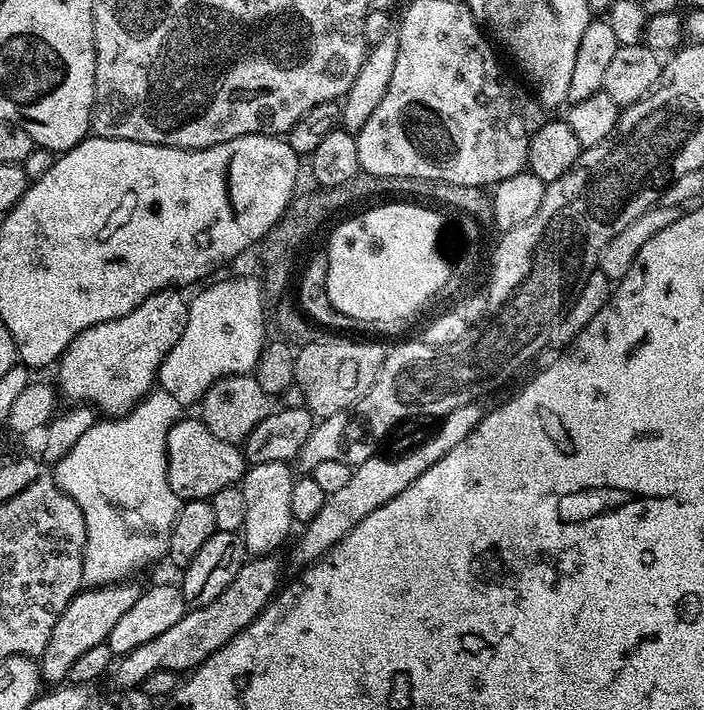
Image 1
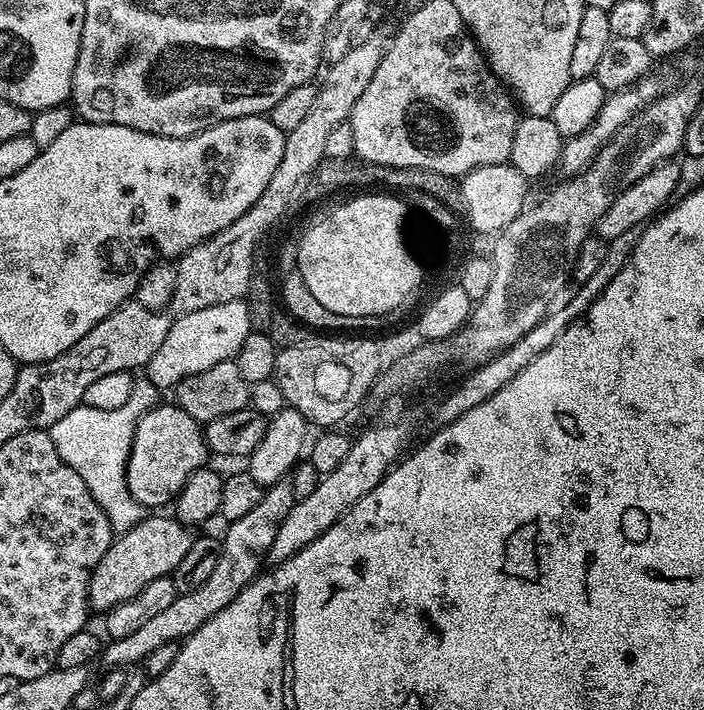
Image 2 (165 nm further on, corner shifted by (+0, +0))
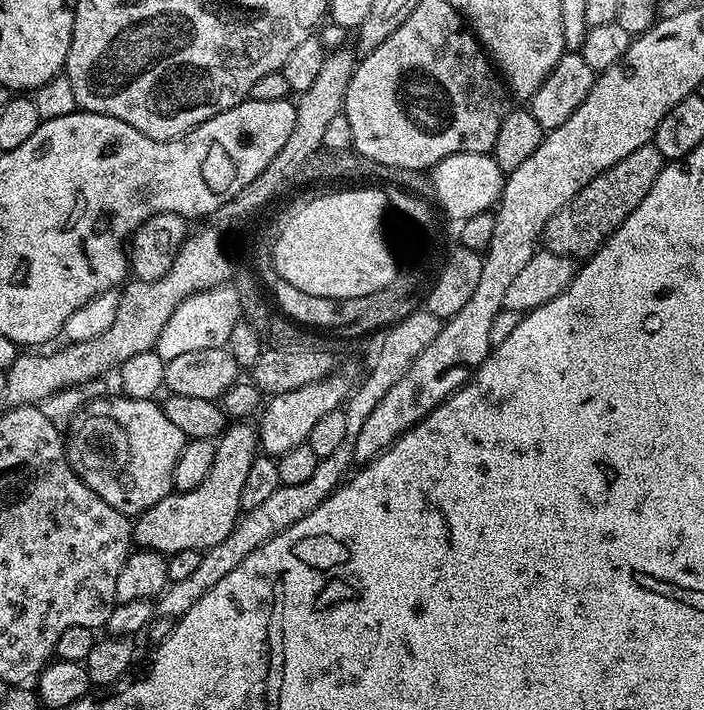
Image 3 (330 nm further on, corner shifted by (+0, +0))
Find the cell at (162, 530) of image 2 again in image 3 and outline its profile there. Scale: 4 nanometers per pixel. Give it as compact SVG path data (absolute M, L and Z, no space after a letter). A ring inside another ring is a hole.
M232 422L216 440L214 466L210 474L202 478L202 486L194 486L189 492L173 491L162 502L150 506L150 510L135 517L132 539L141 549L149 552L171 554L178 550L207 550L218 546L230 530L234 530L242 515L240 499L250 462L258 455L258 432L248 422Z

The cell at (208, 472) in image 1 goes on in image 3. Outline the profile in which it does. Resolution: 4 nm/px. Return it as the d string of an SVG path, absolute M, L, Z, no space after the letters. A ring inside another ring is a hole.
M117 394L113 400L92 400L83 405L66 428L68 465L114 510L135 518L173 491L174 466L186 438L155 399L132 400Z

